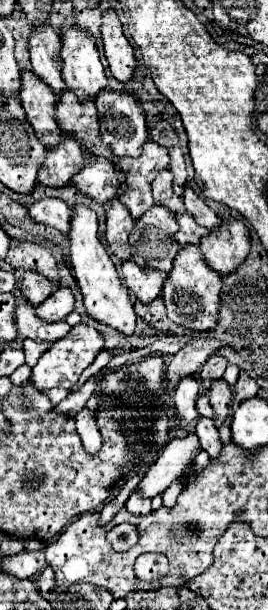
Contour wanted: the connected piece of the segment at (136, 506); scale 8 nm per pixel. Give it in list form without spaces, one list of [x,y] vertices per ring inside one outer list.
[[[134,491],[132,495],[130,495],[130,499],[126,501],[126,509],[130,511],[130,513],[134,513],[134,515],[146,515],[146,513],[150,513],[150,499],[142,499],[140,497],[140,493],[138,491]]]

